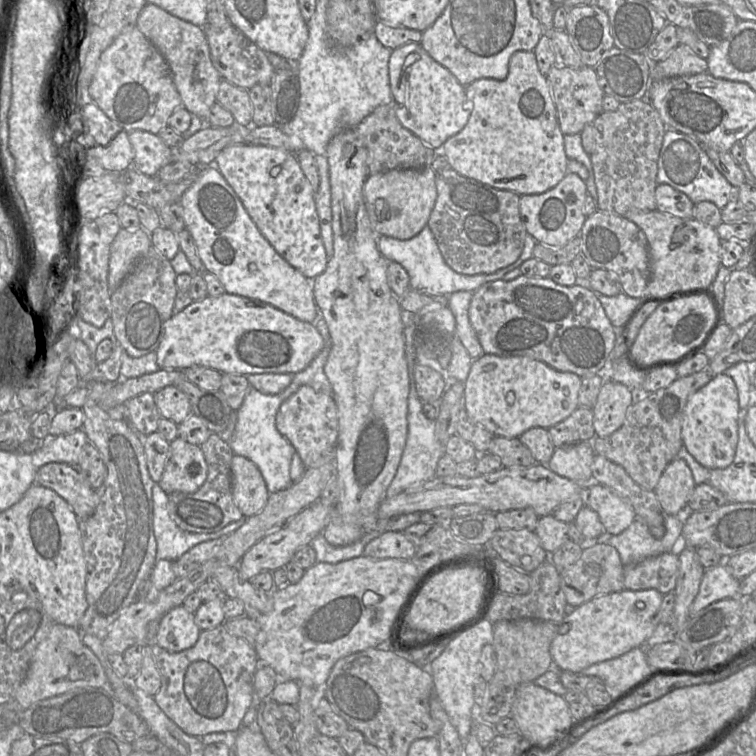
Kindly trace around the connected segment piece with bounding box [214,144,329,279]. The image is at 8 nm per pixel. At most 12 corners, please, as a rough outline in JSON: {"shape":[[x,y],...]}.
{"shape":[[229,145],[214,165],[281,257],[329,258],[291,149]]}

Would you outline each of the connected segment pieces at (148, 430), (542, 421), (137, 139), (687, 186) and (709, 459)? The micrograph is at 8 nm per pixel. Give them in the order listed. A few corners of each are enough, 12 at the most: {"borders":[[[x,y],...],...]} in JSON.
{"borders":[[[154,394],[124,404],[127,421],[141,437],[158,432]],[[484,354],[464,382],[469,419],[494,436],[550,428],[581,377]],[[148,131],[128,132],[133,168],[156,176],[174,152]],[[668,128],[657,185],[723,209],[734,186],[701,143]],[[712,376],[688,399],[682,440],[709,470],[733,463],[734,380]]]}

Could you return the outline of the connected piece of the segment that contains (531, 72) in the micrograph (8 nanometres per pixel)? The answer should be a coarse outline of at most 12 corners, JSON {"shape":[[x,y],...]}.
{"shape":[[516,51],[504,80],[465,87],[441,152],[518,195],[568,173],[546,75]]}

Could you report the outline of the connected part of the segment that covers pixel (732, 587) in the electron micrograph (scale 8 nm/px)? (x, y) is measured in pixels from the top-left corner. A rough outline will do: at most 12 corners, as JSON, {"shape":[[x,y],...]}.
{"shape":[[725,563],[705,570],[690,606],[695,615],[739,595],[740,581]]}

